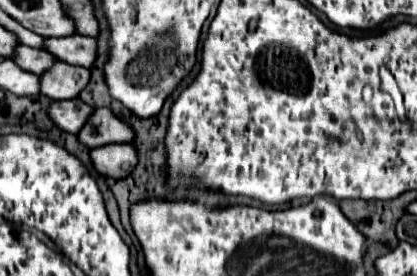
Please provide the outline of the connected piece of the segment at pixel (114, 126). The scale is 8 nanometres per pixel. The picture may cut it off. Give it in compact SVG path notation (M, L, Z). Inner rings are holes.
M97 108L87 124L77 134L79 142L87 148L99 148L105 144L117 144L117 142L131 142L133 132L131 128L113 116L109 108Z

